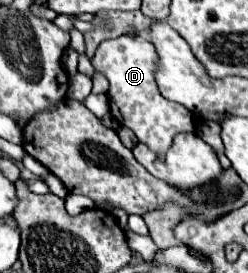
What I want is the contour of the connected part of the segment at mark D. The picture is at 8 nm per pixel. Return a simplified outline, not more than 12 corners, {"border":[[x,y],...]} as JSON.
{"border":[[141,36],[97,48],[111,114],[159,156],[195,132],[191,112],[155,82]]}

